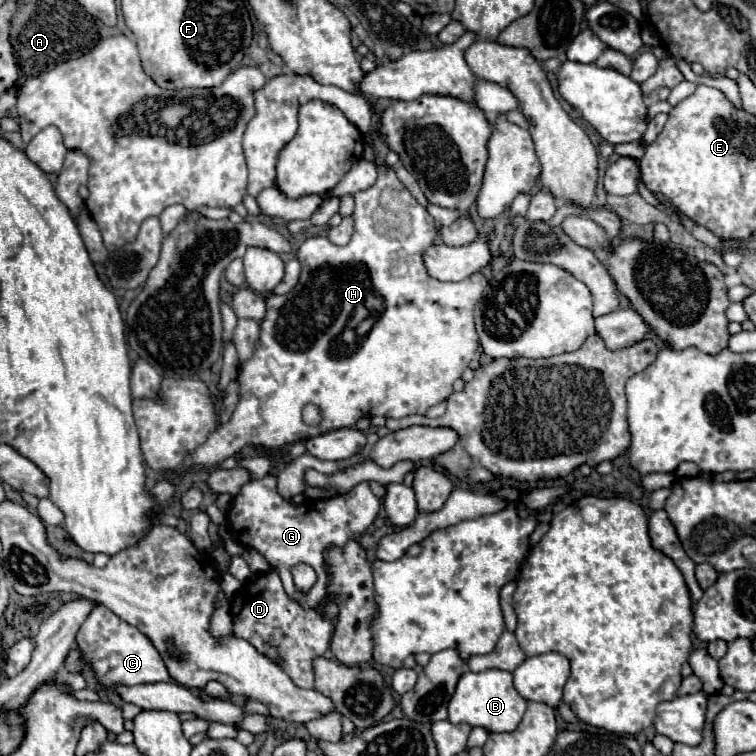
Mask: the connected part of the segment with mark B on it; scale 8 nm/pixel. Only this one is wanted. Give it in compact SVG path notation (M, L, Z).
M486 670L486 672L464 672L458 680L456 692L448 702L448 720L452 724L466 722L480 726L488 732L514 732L526 712L526 700L516 692L510 672Z

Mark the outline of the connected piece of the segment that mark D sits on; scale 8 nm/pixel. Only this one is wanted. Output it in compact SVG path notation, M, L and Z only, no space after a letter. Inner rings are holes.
M276 568L242 584L230 600L230 616L234 624L232 634L248 640L262 656L274 660L300 688L314 688L312 660L322 656L330 646L336 614L338 606L334 602L326 602L322 612L320 608L300 608L296 600L288 600Z

